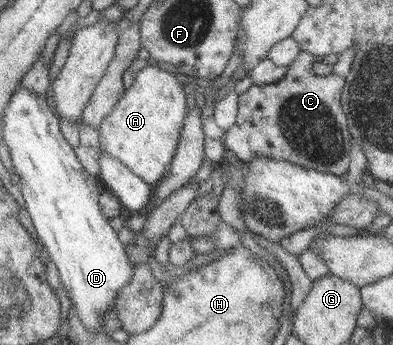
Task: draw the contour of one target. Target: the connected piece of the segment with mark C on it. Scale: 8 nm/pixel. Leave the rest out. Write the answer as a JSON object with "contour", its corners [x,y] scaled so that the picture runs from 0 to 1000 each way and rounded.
{"contour":[[[763,151],[756,168],[743,180],[740,194],[733,197],[733,214],[720,229],[712,229],[705,241],[679,243],[677,249],[644,243],[628,267],[606,278],[606,333],[601,359],[573,380],[565,409],[573,414],[575,429],[595,441],[598,452],[603,452],[613,470],[628,472],[656,452],[677,452],[679,458],[695,458],[700,464],[743,470],[779,490],[812,493],[812,499],[855,504],[863,510],[878,510],[878,501],[885,499],[891,484],[891,400],[896,388],[888,383],[883,333],[870,316],[868,296],[868,270],[873,267],[873,255],[878,255],[883,232],[880,226],[858,223],[858,217],[847,214],[842,214],[842,220],[804,220],[794,206],[802,177],[804,165],[796,157]]]}

